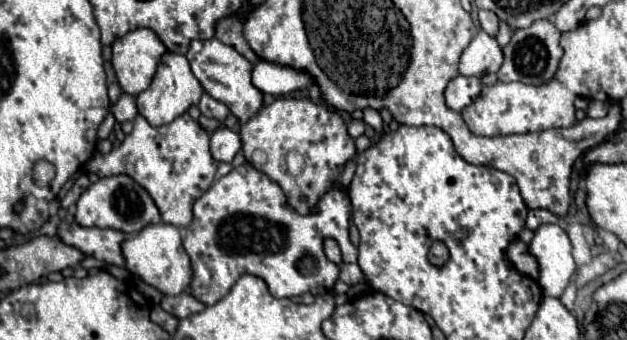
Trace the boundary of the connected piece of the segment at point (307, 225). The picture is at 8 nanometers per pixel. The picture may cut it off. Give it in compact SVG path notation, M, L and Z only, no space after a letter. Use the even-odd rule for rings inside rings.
M249 162L233 168L193 206L193 222L187 226L183 240L193 266L189 292L211 306L221 300L243 274L253 274L267 282L269 292L275 298L291 298L305 292L311 292L313 296L327 294L339 280L339 266L323 254L323 240L337 240L343 262L357 262L357 248L349 242L349 196L339 184L319 200L317 208L319 214L301 216L287 206L279 184L255 170ZM305 254L319 262L319 274L305 276L299 272L297 262Z

